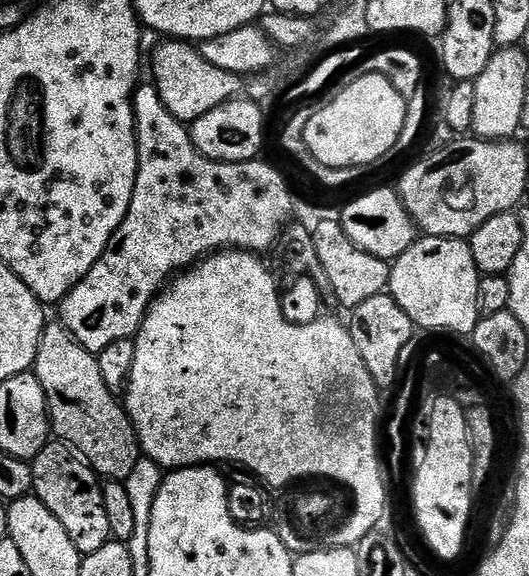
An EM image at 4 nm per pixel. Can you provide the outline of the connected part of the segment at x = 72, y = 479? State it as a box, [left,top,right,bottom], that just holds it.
[32,441,111,556]

